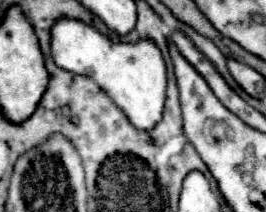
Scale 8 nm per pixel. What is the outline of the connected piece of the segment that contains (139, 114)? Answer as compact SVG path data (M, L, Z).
M58 20L52 34L52 58L54 62L74 74L92 76L94 82L108 92L118 108L124 110L128 120L138 130L152 130L160 118L166 98L166 64L160 48L154 40L144 38L138 42L112 42L108 36L82 24L82 20Z

